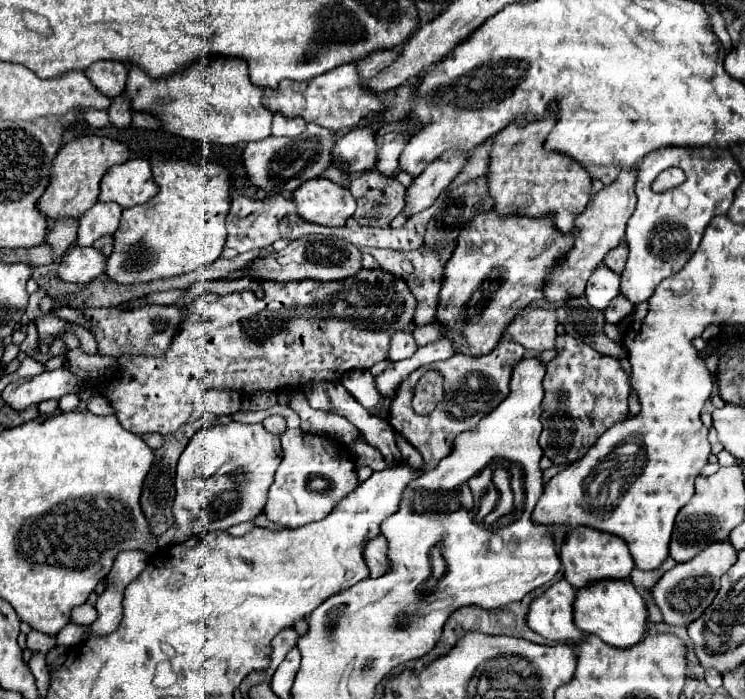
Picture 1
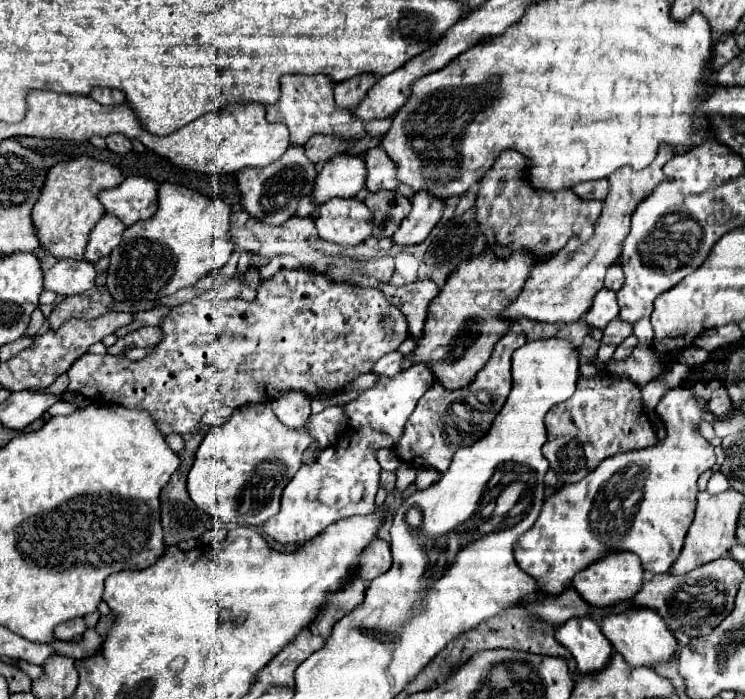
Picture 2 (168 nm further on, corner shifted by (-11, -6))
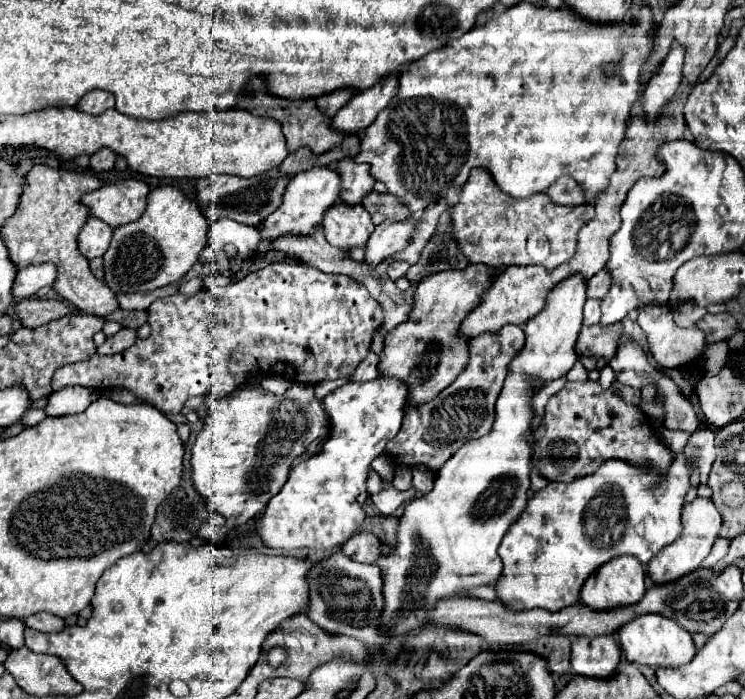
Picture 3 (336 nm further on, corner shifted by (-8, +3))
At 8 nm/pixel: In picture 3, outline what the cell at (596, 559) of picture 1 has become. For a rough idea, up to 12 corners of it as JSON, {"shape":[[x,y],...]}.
{"shape":[[635,557],[601,565],[581,587],[591,609],[633,605],[645,593]]}

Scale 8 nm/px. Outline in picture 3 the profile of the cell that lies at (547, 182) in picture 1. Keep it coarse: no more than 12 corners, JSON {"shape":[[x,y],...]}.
{"shape":[[471,169],[453,207],[469,263],[529,265],[527,239],[551,243],[553,269],[577,251],[591,205],[547,193],[509,197]]}

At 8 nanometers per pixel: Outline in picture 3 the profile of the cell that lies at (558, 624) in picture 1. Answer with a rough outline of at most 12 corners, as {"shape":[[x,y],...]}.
{"shape":[[613,635],[571,637],[571,667],[611,677],[621,661]]}

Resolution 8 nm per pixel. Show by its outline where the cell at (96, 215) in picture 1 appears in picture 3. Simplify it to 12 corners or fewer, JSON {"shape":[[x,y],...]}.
{"shape":[[89,217],[79,233],[85,259],[103,257],[113,227]]}

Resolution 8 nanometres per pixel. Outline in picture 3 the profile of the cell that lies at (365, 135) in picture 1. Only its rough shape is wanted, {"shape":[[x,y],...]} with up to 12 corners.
{"shape":[[333,167],[291,177],[263,221],[259,253],[283,233],[313,233],[341,201]]}

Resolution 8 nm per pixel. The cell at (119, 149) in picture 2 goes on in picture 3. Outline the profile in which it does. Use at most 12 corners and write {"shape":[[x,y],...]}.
{"shape":[[99,149],[91,157],[93,171],[113,169],[117,155],[111,149]]}

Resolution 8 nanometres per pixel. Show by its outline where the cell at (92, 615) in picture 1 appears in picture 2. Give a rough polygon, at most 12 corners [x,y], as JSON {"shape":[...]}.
{"shape":[[74,618],[56,626],[54,638],[74,640],[86,632],[84,620]]}

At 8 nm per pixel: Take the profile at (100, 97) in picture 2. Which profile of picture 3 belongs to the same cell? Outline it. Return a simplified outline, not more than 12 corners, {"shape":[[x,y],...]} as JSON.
{"shape":[[93,89],[77,109],[97,115],[115,107],[113,93]]}

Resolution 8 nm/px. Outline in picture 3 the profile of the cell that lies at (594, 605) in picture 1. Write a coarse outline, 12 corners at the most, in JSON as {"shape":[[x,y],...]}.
{"shape":[[659,613],[621,627],[625,659],[677,667],[695,655],[691,633]]}

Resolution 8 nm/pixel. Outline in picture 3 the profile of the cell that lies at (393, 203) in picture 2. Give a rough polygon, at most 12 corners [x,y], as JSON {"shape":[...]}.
{"shape":[[391,193],[365,195],[375,225],[403,221],[411,213]]}

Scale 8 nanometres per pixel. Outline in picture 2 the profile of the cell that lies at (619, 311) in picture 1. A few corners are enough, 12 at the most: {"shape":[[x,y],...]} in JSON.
{"shape":[[616,318],[602,330],[602,344],[618,346],[632,324]]}

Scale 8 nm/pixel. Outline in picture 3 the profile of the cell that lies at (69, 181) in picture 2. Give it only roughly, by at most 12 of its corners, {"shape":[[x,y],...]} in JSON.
{"shape":[[35,165],[1,229],[19,269],[55,263],[83,313],[119,311],[77,249],[89,169]]}

